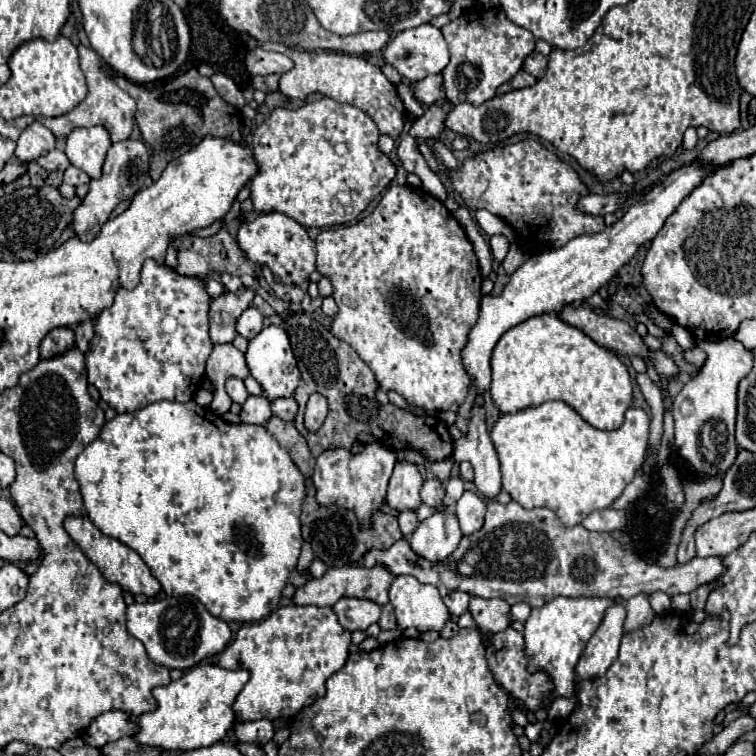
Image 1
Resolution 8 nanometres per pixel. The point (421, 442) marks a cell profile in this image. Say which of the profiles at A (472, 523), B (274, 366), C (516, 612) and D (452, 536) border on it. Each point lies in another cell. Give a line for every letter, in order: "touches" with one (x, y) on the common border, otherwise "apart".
A: apart
B: touches (294, 356)
C: apart
D: apart

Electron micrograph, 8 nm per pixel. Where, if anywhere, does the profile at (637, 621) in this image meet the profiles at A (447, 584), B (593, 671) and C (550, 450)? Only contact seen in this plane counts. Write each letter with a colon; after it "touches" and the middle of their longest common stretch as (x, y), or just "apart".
A: touches (635, 595)
B: touches (625, 617)
C: apart

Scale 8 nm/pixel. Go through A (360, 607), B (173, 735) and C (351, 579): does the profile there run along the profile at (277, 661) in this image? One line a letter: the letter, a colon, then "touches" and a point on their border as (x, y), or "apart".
A: touches (339, 621)
B: touches (240, 689)
C: touches (309, 604)

